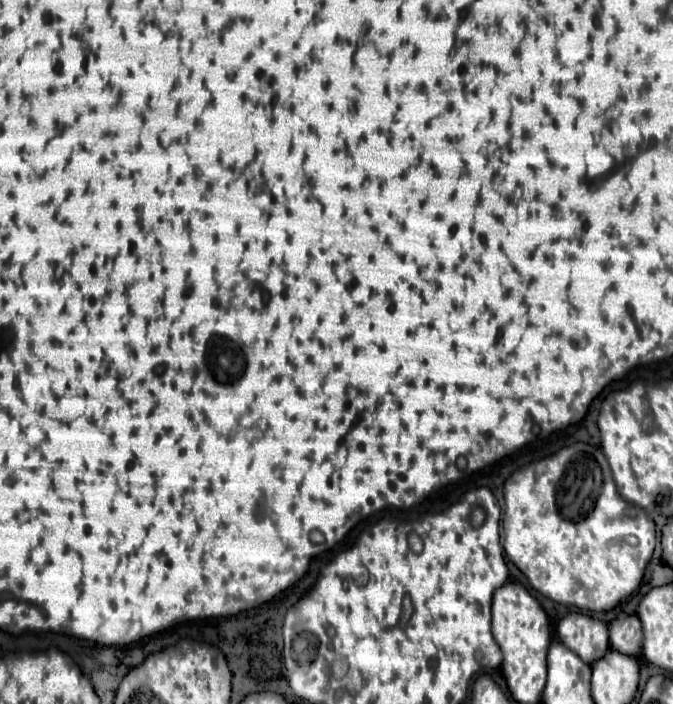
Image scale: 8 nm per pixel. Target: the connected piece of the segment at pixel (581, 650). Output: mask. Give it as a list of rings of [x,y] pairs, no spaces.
[[[568,613],[558,623],[558,637],[568,649],[578,653],[588,665],[610,649],[608,627],[600,619],[584,613]]]

